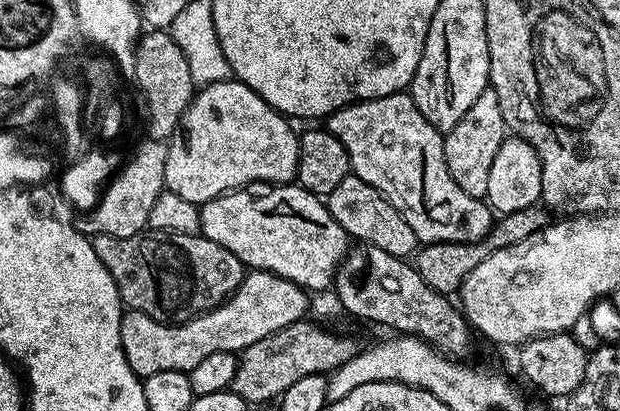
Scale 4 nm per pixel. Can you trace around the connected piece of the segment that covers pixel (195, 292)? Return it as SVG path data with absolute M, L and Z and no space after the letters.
M147 229L131 238L117 238L107 234L95 234L92 238L96 256L108 268L123 303L131 310L145 310L155 316L175 314L178 322L187 322L197 314L206 314L212 307L225 302L242 283L247 267L228 248L197 234L165 234L163 230Z

